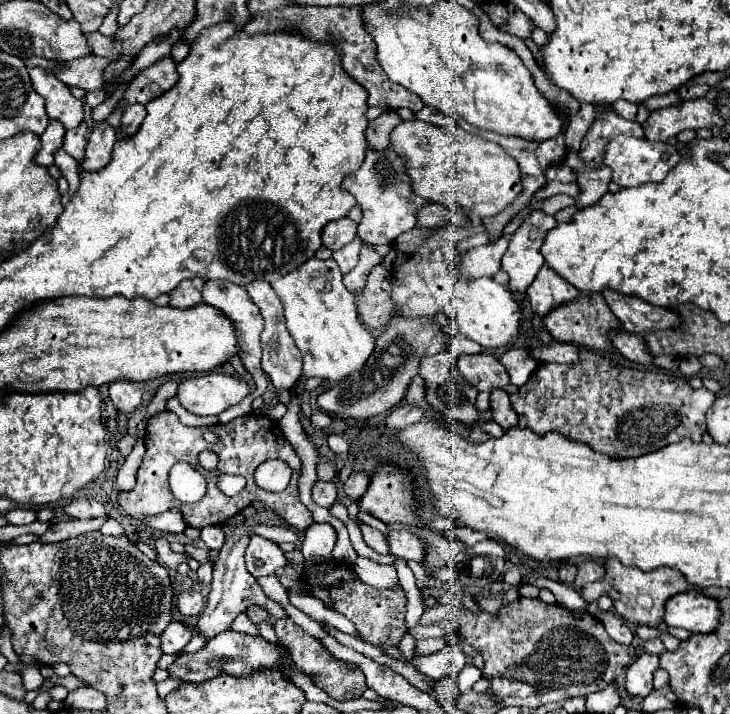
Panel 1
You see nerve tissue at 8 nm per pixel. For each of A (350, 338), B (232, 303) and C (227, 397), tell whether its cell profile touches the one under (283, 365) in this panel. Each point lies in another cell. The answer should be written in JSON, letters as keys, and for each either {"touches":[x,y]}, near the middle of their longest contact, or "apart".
{"A":{"touches":[286,327]},"B":{"touches":[261,332]},"C":"apart"}

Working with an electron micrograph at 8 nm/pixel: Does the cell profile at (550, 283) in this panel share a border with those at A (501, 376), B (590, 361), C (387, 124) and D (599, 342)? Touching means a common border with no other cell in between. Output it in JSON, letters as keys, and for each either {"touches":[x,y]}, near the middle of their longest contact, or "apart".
{"A":"apart","B":"apart","C":"apart","D":{"touches":[561,303]}}

